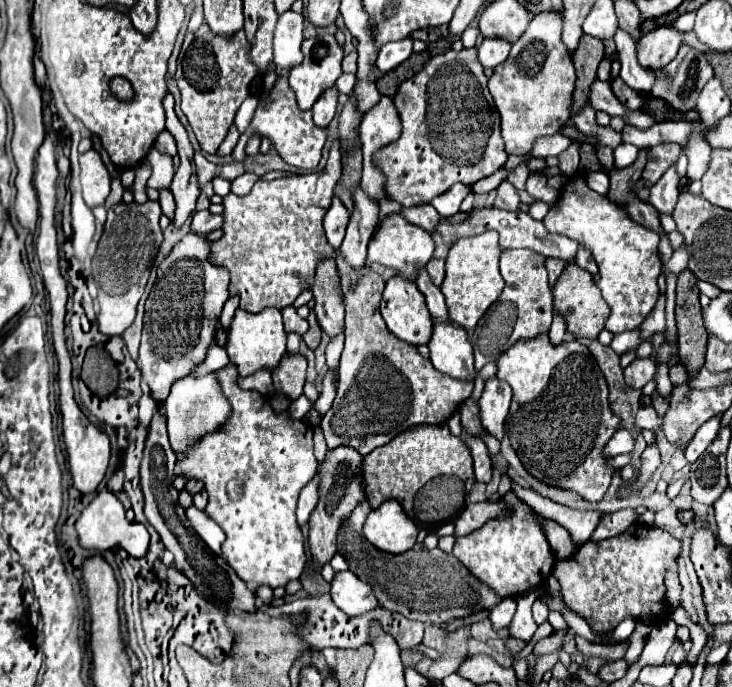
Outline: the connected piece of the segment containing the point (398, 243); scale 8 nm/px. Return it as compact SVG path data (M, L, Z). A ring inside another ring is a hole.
M391 213L389 217L383 219L375 239L369 243L365 267L371 267L371 263L381 263L397 269L405 279L415 281L415 275L419 275L419 271L425 269L425 265L433 259L433 251L435 251L435 243L427 231L407 223L399 213Z

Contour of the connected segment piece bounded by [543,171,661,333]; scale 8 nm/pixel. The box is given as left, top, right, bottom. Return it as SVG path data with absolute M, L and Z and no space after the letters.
M603 171L587 173L587 181L583 173L577 173L563 185L559 205L549 209L549 213L543 219L543 225L547 227L547 231L575 239L579 245L591 251L595 263L599 265L601 275L597 287L601 289L603 299L611 307L611 315L605 321L605 329L609 329L611 333L623 333L637 329L659 297L657 287L657 277L661 275L661 257L657 253L659 235L635 223L619 203L607 197L607 193L609 193L607 173Z

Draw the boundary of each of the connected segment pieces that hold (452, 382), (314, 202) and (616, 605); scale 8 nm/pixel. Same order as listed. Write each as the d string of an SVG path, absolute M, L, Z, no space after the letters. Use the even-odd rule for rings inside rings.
M339 255L337 267L345 295L345 349L339 367L339 389L333 407L325 413L321 429L327 447L351 445L361 455L387 445L395 435L413 425L445 423L465 399L471 397L473 383L453 379L439 373L429 359L397 339L385 325L379 303L383 295L383 279L371 269L353 271ZM355 283L355 289L349 285Z
M333 141L323 175L299 175L295 179L275 179L275 181L259 179L249 191L249 195L237 197L229 193L223 199L223 207L225 207L223 237L211 245L211 261L215 265L227 267L227 271L231 273L229 291L231 295L239 293L241 297L239 307L253 313L259 313L263 307L283 309L295 301L295 297L301 293L303 287L311 287L317 261L335 255L323 231L323 217L327 213L327 207L331 205L339 177L341 177L341 153L339 153L339 141Z
M635 521L623 535L615 535L605 541L587 541L579 547L579 551L565 561L557 561L553 567L553 575L559 579L561 589L563 589L563 599L565 603L577 611L591 627L593 633L597 635L607 635L619 625L625 617L649 617L651 625L663 625L667 621L669 609L667 609L667 585L665 585L665 575L669 569L673 573L679 573L677 557L681 551L681 541L671 537L667 531L645 525L641 521Z

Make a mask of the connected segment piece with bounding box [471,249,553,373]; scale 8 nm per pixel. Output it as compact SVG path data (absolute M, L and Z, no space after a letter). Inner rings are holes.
M507 249L501 253L501 275L505 279L505 289L471 333L477 373L485 363L495 361L515 341L531 339L549 331L553 319L553 297L543 263L545 257L531 249Z

